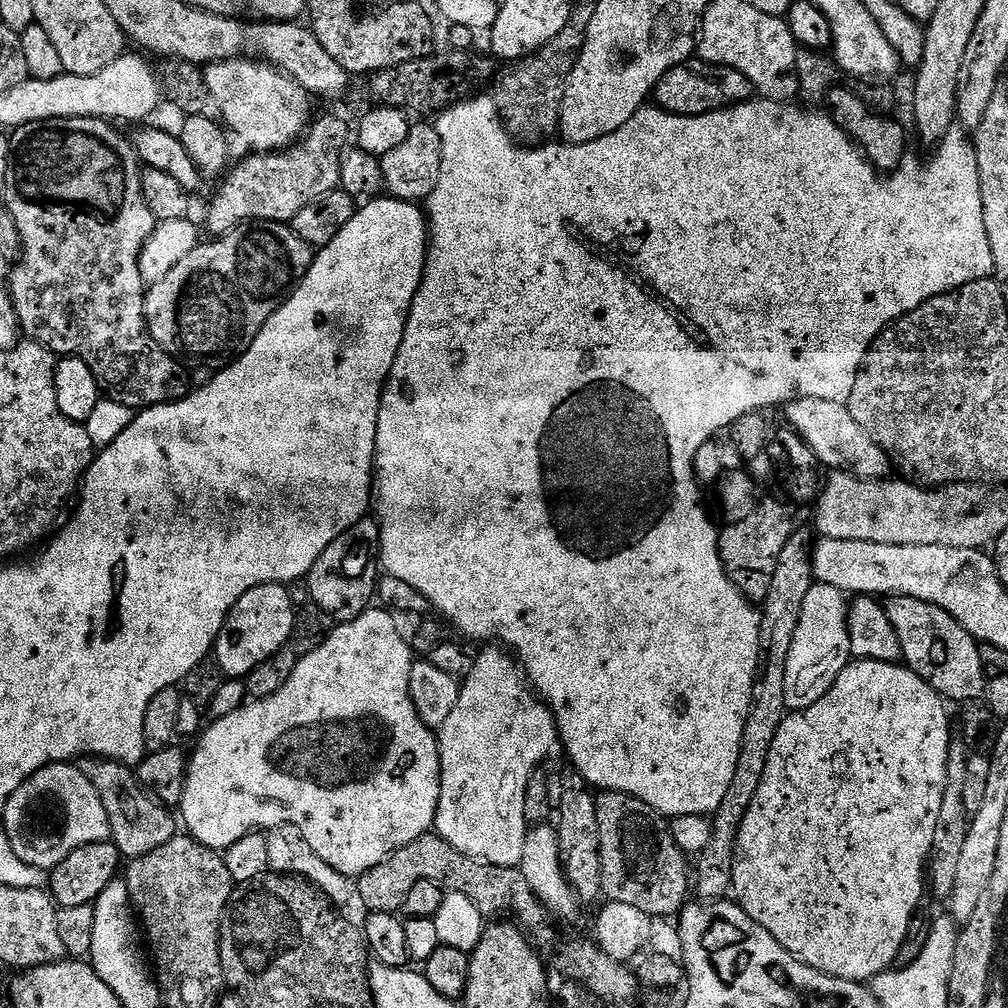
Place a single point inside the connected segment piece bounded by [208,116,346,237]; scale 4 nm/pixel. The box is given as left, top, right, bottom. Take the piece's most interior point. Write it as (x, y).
(272, 187)

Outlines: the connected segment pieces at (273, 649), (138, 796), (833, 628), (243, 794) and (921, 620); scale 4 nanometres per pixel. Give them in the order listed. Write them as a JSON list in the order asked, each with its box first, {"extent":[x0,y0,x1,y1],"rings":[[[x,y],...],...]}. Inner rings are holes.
[{"extent":[214,584,298,678],"rings":[[[263,584],[242,594],[242,598],[238,598],[238,602],[229,610],[214,645],[214,659],[225,677],[247,678],[256,667],[274,658],[291,641],[298,608],[292,605],[292,596],[288,591],[283,584]]]},{"extent":[82,758,177,857],"rings":[[[88,758],[83,761],[82,771],[90,778],[106,806],[106,814],[112,820],[110,840],[119,848],[121,857],[145,856],[150,850],[158,850],[158,846],[166,846],[166,842],[177,836],[176,820],[168,813],[171,811],[140,783],[139,775],[129,765],[120,760]]]},{"extent":[786,583,853,712],"rings":[[[813,583],[806,593],[802,618],[798,618],[798,630],[794,630],[794,646],[790,646],[790,658],[786,662],[786,706],[789,710],[797,712],[806,706],[814,706],[853,659],[848,629],[849,607],[846,593],[829,584]]]},{"extent":[178,606,440,878],"rings":[[[372,606],[355,620],[337,623],[313,652],[305,652],[299,657],[289,681],[277,693],[260,699],[249,699],[247,704],[234,710],[234,714],[212,720],[203,729],[198,740],[200,745],[196,753],[193,751],[190,756],[184,800],[178,805],[179,811],[192,812],[190,832],[193,837],[203,838],[202,842],[207,848],[223,850],[234,846],[238,838],[246,838],[246,834],[251,832],[277,828],[283,824],[296,824],[304,832],[306,842],[314,846],[322,862],[330,862],[330,866],[334,866],[334,870],[343,876],[359,878],[402,846],[410,846],[410,842],[433,831],[440,801],[440,741],[437,733],[420,717],[412,701],[410,682],[414,652],[406,636],[404,640],[400,633],[395,618],[391,611]]]},{"extent":[886,596,986,702],"rings":[[[909,596],[891,597],[886,607],[894,630],[898,630],[903,663],[939,696],[948,702],[976,702],[985,695],[986,660],[980,657],[981,645],[945,608]]]}]

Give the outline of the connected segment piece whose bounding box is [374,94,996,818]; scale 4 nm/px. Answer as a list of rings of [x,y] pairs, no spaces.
[[[477,94],[477,95],[475,95],[475,96],[473,96],[473,97],[472,97],[472,99],[470,99],[470,100],[464,100],[464,101],[462,101],[462,103],[461,103],[461,104],[456,104],[456,105],[454,105],[454,106],[453,106],[453,108],[448,108],[448,109],[447,109],[447,110],[446,110],[446,111],[445,111],[445,112],[441,112],[441,113],[439,113],[439,115],[437,115],[437,116],[436,116],[436,117],[435,117],[435,120],[434,120],[434,127],[435,127],[435,130],[436,130],[436,132],[437,132],[437,134],[439,134],[439,135],[440,135],[440,141],[441,141],[441,142],[442,142],[442,170],[441,170],[441,171],[440,171],[440,177],[439,177],[439,178],[438,178],[438,182],[437,182],[437,183],[436,183],[436,189],[435,189],[435,190],[434,190],[434,191],[433,191],[433,192],[431,192],[431,194],[429,194],[429,196],[428,196],[428,198],[427,198],[427,201],[426,201],[426,215],[427,215],[427,218],[428,218],[428,222],[429,222],[429,225],[430,225],[430,243],[429,243],[429,245],[428,245],[428,261],[427,261],[427,262],[426,262],[426,266],[425,266],[425,267],[424,267],[424,277],[423,277],[423,278],[422,278],[422,282],[421,282],[421,283],[420,283],[420,289],[419,289],[419,290],[418,290],[418,294],[417,294],[417,295],[416,295],[416,298],[415,298],[415,300],[414,300],[414,302],[413,302],[413,303],[412,303],[412,310],[411,310],[411,312],[410,312],[410,314],[409,314],[409,315],[408,315],[408,322],[407,322],[407,326],[406,326],[406,334],[405,334],[405,335],[404,335],[404,338],[403,338],[403,340],[402,340],[402,346],[401,346],[401,347],[400,347],[400,349],[399,349],[399,350],[398,350],[398,358],[397,358],[397,359],[396,359],[396,361],[395,361],[395,362],[394,362],[394,366],[393,366],[393,367],[392,367],[392,369],[391,369],[391,370],[390,370],[390,374],[389,374],[389,375],[388,375],[388,383],[387,383],[387,384],[385,384],[385,386],[384,386],[384,397],[383,397],[383,398],[381,398],[381,400],[380,400],[380,418],[379,418],[379,422],[378,422],[378,438],[377,438],[377,439],[376,439],[376,468],[377,468],[377,469],[378,469],[378,471],[377,471],[377,472],[376,472],[376,473],[375,473],[375,476],[374,476],[374,516],[375,516],[375,519],[376,519],[376,520],[377,520],[377,521],[378,521],[378,523],[379,523],[379,526],[380,526],[380,560],[381,560],[381,561],[382,561],[382,568],[383,568],[383,571],[384,571],[384,572],[385,572],[385,573],[387,573],[387,575],[390,575],[390,576],[393,576],[393,577],[394,577],[394,578],[398,578],[398,579],[399,579],[399,580],[401,580],[401,581],[402,581],[402,582],[406,582],[406,583],[407,583],[407,584],[409,584],[409,585],[410,585],[410,586],[414,586],[414,588],[415,588],[415,589],[416,589],[416,590],[418,590],[418,591],[419,591],[419,592],[420,592],[420,593],[421,593],[421,594],[422,594],[422,595],[424,595],[424,596],[425,596],[425,597],[427,597],[427,599],[428,599],[428,601],[429,601],[429,603],[430,603],[430,604],[431,604],[431,605],[432,605],[432,606],[433,606],[433,607],[434,607],[434,608],[437,608],[437,610],[438,610],[438,611],[440,611],[440,612],[445,612],[445,614],[446,614],[446,615],[448,615],[448,616],[449,616],[449,618],[450,618],[450,619],[452,619],[452,620],[453,620],[453,622],[454,622],[454,623],[456,623],[456,624],[457,624],[457,626],[458,626],[458,627],[460,627],[460,632],[461,632],[461,634],[462,634],[462,635],[464,635],[464,636],[461,636],[461,637],[464,637],[464,638],[471,638],[471,639],[472,639],[472,640],[473,640],[473,641],[476,641],[476,640],[488,640],[488,641],[484,641],[484,642],[503,642],[503,643],[504,643],[504,644],[505,644],[505,645],[507,645],[507,647],[508,647],[508,648],[509,648],[509,649],[512,649],[512,650],[515,650],[515,651],[516,651],[516,652],[517,652],[517,653],[518,653],[518,656],[519,656],[519,659],[520,659],[520,660],[521,660],[521,661],[522,661],[522,667],[523,667],[523,669],[524,669],[524,671],[525,671],[525,673],[526,673],[526,674],[527,674],[527,676],[528,676],[528,678],[529,678],[529,679],[530,679],[530,680],[531,680],[531,683],[532,683],[532,684],[533,684],[533,685],[535,685],[535,687],[536,687],[536,688],[537,688],[537,689],[538,689],[538,692],[539,692],[539,695],[540,695],[540,696],[541,696],[541,697],[543,697],[543,699],[544,699],[544,700],[545,700],[545,701],[547,701],[547,703],[548,703],[548,704],[549,704],[549,705],[550,705],[550,707],[551,707],[551,709],[552,709],[552,711],[553,711],[553,712],[555,712],[555,714],[556,714],[556,730],[557,730],[557,733],[558,733],[558,740],[559,740],[559,743],[560,743],[560,744],[561,744],[561,745],[562,745],[562,748],[563,748],[563,744],[564,744],[564,748],[565,748],[565,750],[566,750],[566,751],[568,751],[568,756],[569,756],[569,758],[570,758],[570,759],[572,759],[572,760],[570,760],[570,764],[571,764],[571,767],[573,767],[573,768],[575,768],[575,769],[576,769],[576,770],[578,770],[578,771],[580,771],[580,772],[581,772],[581,774],[582,774],[582,776],[584,776],[584,778],[585,778],[585,780],[586,780],[586,782],[587,782],[587,783],[588,783],[588,784],[590,784],[590,785],[591,785],[591,787],[592,787],[592,788],[593,788],[593,789],[596,789],[596,790],[603,790],[603,791],[605,791],[605,792],[621,792],[621,793],[622,793],[622,794],[630,794],[630,795],[631,795],[631,796],[633,796],[633,797],[634,797],[634,798],[638,798],[638,799],[639,799],[639,800],[641,800],[641,801],[642,801],[642,802],[646,802],[646,806],[650,806],[650,807],[651,807],[651,808],[653,808],[653,809],[654,809],[654,810],[658,810],[658,811],[659,811],[659,812],[661,812],[661,813],[662,813],[662,814],[663,814],[663,815],[664,815],[664,816],[667,816],[667,817],[669,817],[669,818],[675,818],[675,817],[678,817],[678,816],[706,816],[706,817],[711,817],[711,816],[712,816],[712,815],[713,815],[713,814],[714,814],[714,813],[715,813],[715,812],[716,812],[716,811],[717,811],[717,810],[718,810],[718,806],[722,806],[722,798],[726,798],[726,790],[730,790],[730,782],[734,782],[734,770],[735,770],[735,769],[736,769],[736,767],[738,767],[738,758],[739,758],[739,757],[740,757],[740,747],[741,747],[741,746],[742,746],[742,734],[743,734],[743,733],[744,733],[744,731],[745,731],[745,730],[746,730],[746,726],[747,726],[747,725],[748,725],[748,715],[749,715],[749,714],[750,714],[750,710],[751,710],[751,709],[752,709],[752,691],[753,691],[753,690],[754,690],[754,682],[755,682],[755,681],[756,681],[756,671],[758,671],[758,670],[759,670],[759,669],[760,669],[760,617],[761,617],[761,613],[760,613],[760,612],[759,612],[759,611],[758,611],[758,608],[757,608],[757,605],[756,605],[756,604],[755,604],[755,603],[753,603],[753,601],[751,601],[751,600],[749,600],[749,599],[748,599],[748,597],[747,597],[747,596],[745,596],[745,595],[744,595],[744,593],[743,593],[743,592],[741,592],[741,591],[740,591],[740,589],[739,589],[739,588],[737,588],[737,587],[736,587],[736,583],[735,583],[735,582],[734,582],[734,581],[732,581],[732,579],[730,579],[730,578],[729,578],[729,576],[728,576],[728,571],[726,571],[726,570],[725,570],[725,568],[724,568],[724,563],[723,563],[723,562],[722,562],[722,558],[721,558],[721,557],[720,557],[720,532],[719,532],[719,531],[718,531],[718,528],[715,528],[715,526],[714,526],[714,525],[712,525],[712,520],[711,520],[711,518],[710,518],[710,517],[708,517],[708,512],[707,512],[707,510],[706,510],[706,509],[704,509],[704,496],[703,496],[703,494],[702,494],[702,493],[700,493],[700,490],[702,490],[702,483],[701,483],[701,477],[700,477],[700,476],[699,476],[699,475],[698,475],[698,457],[699,457],[699,456],[700,456],[700,455],[701,455],[701,453],[700,453],[700,454],[699,454],[699,452],[700,452],[700,451],[702,451],[702,450],[703,450],[703,448],[704,448],[704,447],[706,447],[706,446],[707,446],[707,444],[708,444],[708,439],[710,439],[710,438],[711,438],[711,436],[712,436],[712,435],[714,435],[714,434],[715,434],[715,432],[720,432],[720,431],[722,431],[722,430],[723,430],[723,428],[727,428],[727,430],[728,430],[728,429],[731,429],[731,428],[732,428],[732,427],[733,427],[733,424],[734,424],[734,423],[736,423],[736,421],[737,421],[737,420],[739,420],[739,419],[740,419],[740,418],[742,418],[742,417],[743,417],[743,416],[746,416],[746,415],[750,415],[750,413],[751,413],[751,412],[760,412],[760,411],[761,411],[761,410],[769,410],[769,409],[768,409],[768,408],[772,408],[772,407],[774,407],[774,406],[775,406],[775,404],[780,404],[780,405],[779,405],[779,406],[784,406],[784,405],[787,405],[787,403],[788,403],[788,401],[790,401],[790,400],[799,400],[799,399],[800,399],[800,397],[801,397],[801,396],[813,396],[813,397],[814,397],[814,398],[826,398],[826,399],[827,399],[827,400],[839,400],[839,401],[841,401],[841,402],[847,402],[847,400],[848,400],[848,399],[849,399],[849,398],[850,398],[850,394],[851,394],[851,393],[852,393],[852,391],[853,391],[853,390],[854,390],[854,386],[855,386],[855,385],[856,385],[856,378],[857,378],[857,376],[859,376],[859,375],[860,375],[860,370],[861,370],[861,368],[863,368],[863,367],[864,367],[864,361],[865,361],[865,360],[867,360],[867,359],[868,359],[868,357],[869,357],[869,355],[870,355],[870,353],[871,353],[871,351],[872,351],[872,346],[873,346],[873,344],[875,344],[875,343],[876,343],[876,341],[877,341],[877,340],[879,340],[879,339],[880,339],[880,337],[881,337],[881,336],[883,336],[883,334],[884,334],[884,332],[885,332],[885,330],[887,330],[887,328],[891,328],[891,327],[892,327],[892,325],[893,325],[893,324],[895,324],[895,323],[896,323],[896,321],[897,321],[897,320],[901,320],[901,318],[902,318],[902,317],[903,317],[903,316],[905,316],[905,315],[906,315],[906,314],[910,314],[910,313],[911,313],[911,312],[913,312],[913,311],[914,311],[914,310],[918,310],[918,306],[922,306],[922,305],[923,305],[923,304],[925,304],[925,303],[926,303],[926,301],[927,301],[927,300],[929,300],[929,299],[930,299],[930,298],[934,298],[934,297],[935,297],[935,296],[941,296],[941,295],[942,295],[942,294],[946,294],[946,293],[947,293],[947,292],[953,292],[953,291],[954,291],[954,289],[955,289],[955,288],[961,288],[961,287],[962,287],[962,286],[966,286],[966,285],[967,285],[967,284],[969,284],[969,283],[970,283],[970,282],[974,282],[974,281],[975,281],[975,280],[987,280],[987,279],[989,279],[989,277],[991,277],[991,276],[992,276],[992,275],[993,275],[993,272],[994,272],[994,269],[995,269],[995,266],[996,266],[996,259],[995,259],[995,258],[994,258],[994,254],[993,254],[993,253],[992,253],[992,246],[991,246],[991,244],[990,244],[990,238],[989,238],[989,237],[988,237],[988,227],[987,227],[987,226],[986,226],[986,218],[985,218],[985,217],[984,217],[984,202],[983,202],[983,200],[982,200],[982,186],[981,186],[981,185],[980,185],[980,179],[979,179],[979,178],[978,178],[978,158],[977,158],[977,157],[976,157],[976,145],[975,145],[975,143],[973,143],[973,141],[972,141],[972,140],[971,140],[971,139],[969,139],[969,140],[967,140],[967,138],[966,138],[966,137],[968,137],[968,136],[967,136],[967,135],[965,135],[965,133],[964,133],[964,132],[963,132],[963,131],[960,131],[960,130],[953,130],[953,131],[950,131],[950,132],[948,132],[948,133],[947,133],[947,134],[945,134],[945,136],[944,136],[944,139],[943,139],[943,140],[941,140],[941,141],[940,141],[940,143],[939,143],[939,145],[938,145],[938,147],[937,147],[937,148],[936,148],[936,149],[935,149],[935,151],[933,151],[933,152],[936,152],[936,151],[937,151],[937,152],[936,152],[936,153],[934,153],[934,154],[933,154],[933,156],[932,156],[932,157],[930,157],[930,158],[929,158],[929,160],[928,160],[928,161],[926,161],[926,162],[925,162],[925,164],[923,164],[923,162],[922,162],[922,161],[920,161],[920,160],[912,160],[912,158],[908,158],[908,159],[905,159],[905,161],[904,161],[904,163],[903,163],[903,164],[901,164],[901,165],[900,165],[900,167],[899,167],[899,168],[897,168],[897,169],[895,169],[895,171],[893,171],[893,172],[892,172],[892,173],[891,173],[891,174],[881,174],[881,173],[880,173],[880,172],[879,172],[879,171],[878,171],[878,169],[877,169],[877,168],[876,168],[876,167],[874,167],[874,166],[873,166],[873,164],[872,164],[872,163],[870,163],[870,162],[869,162],[869,160],[868,160],[868,158],[867,158],[867,156],[865,156],[865,155],[864,155],[864,153],[863,153],[863,152],[861,152],[861,151],[860,151],[860,149],[859,149],[859,147],[858,147],[858,145],[857,145],[857,143],[856,143],[856,141],[855,141],[855,140],[852,140],[852,139],[850,139],[850,137],[849,137],[849,136],[847,136],[847,134],[846,134],[846,133],[844,133],[844,129],[842,129],[842,128],[839,128],[839,126],[838,126],[838,125],[837,125],[837,124],[836,124],[836,122],[835,122],[835,120],[833,120],[833,119],[832,119],[832,117],[831,117],[831,115],[828,115],[828,114],[825,114],[825,113],[824,113],[824,116],[823,116],[823,114],[822,114],[822,113],[820,113],[820,112],[803,112],[803,110],[802,110],[802,109],[800,109],[800,108],[795,108],[795,106],[794,106],[794,105],[795,105],[795,103],[792,103],[792,102],[777,102],[777,101],[774,101],[774,100],[770,100],[770,99],[767,99],[767,98],[756,98],[756,99],[753,99],[753,100],[752,100],[752,101],[751,101],[751,102],[745,102],[745,103],[743,103],[743,104],[734,104],[734,105],[731,105],[731,106],[729,106],[729,107],[727,107],[727,108],[721,108],[721,109],[720,109],[720,111],[718,111],[718,112],[714,112],[714,113],[711,113],[711,115],[709,115],[709,116],[708,116],[708,117],[707,117],[707,118],[700,118],[700,119],[697,119],[697,120],[696,120],[696,121],[695,121],[695,122],[690,122],[690,120],[689,120],[689,117],[686,117],[686,116],[676,116],[676,115],[674,115],[674,114],[673,114],[673,112],[665,112],[665,111],[664,111],[664,109],[663,109],[663,108],[661,108],[661,107],[659,107],[659,106],[645,106],[645,107],[643,107],[643,108],[641,108],[641,109],[640,109],[640,112],[639,112],[639,113],[638,113],[638,114],[634,114],[634,118],[630,118],[630,122],[626,122],[626,126],[622,126],[622,127],[621,127],[621,128],[619,128],[619,129],[618,129],[618,131],[616,131],[616,132],[615,132],[615,133],[614,133],[614,134],[606,134],[606,135],[605,135],[605,136],[603,136],[603,137],[602,137],[602,138],[598,138],[598,139],[597,139],[597,140],[595,140],[595,141],[594,141],[594,142],[586,142],[586,143],[585,143],[585,144],[570,144],[570,143],[567,143],[567,142],[559,142],[559,143],[560,143],[560,144],[556,144],[556,143],[557,143],[557,142],[548,142],[548,143],[545,143],[545,144],[544,144],[544,145],[543,145],[543,146],[521,146],[521,145],[520,145],[520,144],[519,144],[519,143],[517,143],[517,141],[515,141],[515,140],[513,140],[513,138],[512,138],[512,136],[511,136],[511,134],[509,134],[509,133],[508,133],[508,130],[507,130],[507,128],[505,128],[505,126],[504,126],[504,120],[503,120],[503,118],[501,118],[501,117],[500,117],[500,105],[499,105],[499,103],[497,103],[497,101],[496,101],[496,100],[495,100],[495,99],[493,99],[493,97],[492,97],[492,100],[491,100],[491,98],[490,98],[490,97],[488,97],[488,96],[484,96],[484,95],[488,95],[488,94]]]

